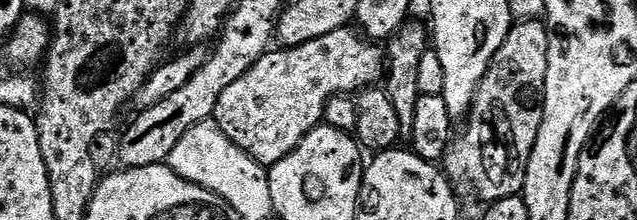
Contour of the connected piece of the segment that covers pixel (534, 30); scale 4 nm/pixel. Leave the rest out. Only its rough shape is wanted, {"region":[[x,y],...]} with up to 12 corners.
{"region":[[514,22],[443,170],[486,204],[524,192],[549,33]]}

